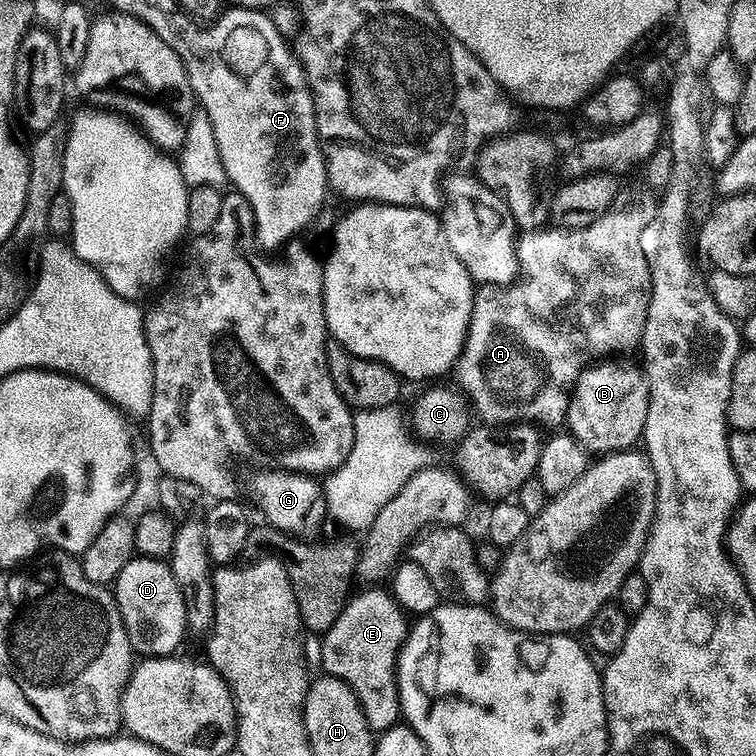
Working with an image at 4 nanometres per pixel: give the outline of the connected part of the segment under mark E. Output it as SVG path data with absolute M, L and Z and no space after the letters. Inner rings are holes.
M364 586L361 592L349 595L342 614L338 614L338 622L330 626L330 630L323 633L324 645L320 648L320 660L324 663L323 671L327 675L345 680L358 694L358 702L366 714L366 722L372 727L373 733L379 734L395 724L401 723L399 682L396 680L396 663L400 658L400 648L408 637L409 621L406 613L396 602L396 597L384 586Z

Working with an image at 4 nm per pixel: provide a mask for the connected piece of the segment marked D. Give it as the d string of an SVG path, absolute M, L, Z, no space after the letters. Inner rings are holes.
M137 555L118 574L114 585L116 605L133 649L141 657L173 655L189 631L188 611L184 596L174 578L171 567L164 560L151 560L148 556Z

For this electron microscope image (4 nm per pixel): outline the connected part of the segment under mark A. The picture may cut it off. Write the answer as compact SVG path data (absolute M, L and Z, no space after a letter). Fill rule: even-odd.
M632 184L621 187L620 193L614 198L610 210L585 228L558 228L549 227L547 230L528 230L519 237L516 246L516 257L520 260L520 275L507 287L499 284L486 284L475 289L472 298L472 317L468 333L464 339L464 345L460 351L460 356L456 360L454 369L455 383L460 392L467 397L467 403L474 409L475 415L481 416L483 423L488 426L507 426L517 422L535 422L537 425L545 424L548 430L556 428L565 423L568 419L568 398L570 389L576 382L576 377L580 375L585 367L584 351L588 351L592 358L604 358L615 348L636 348L640 339L644 337L644 327L646 326L646 310L650 306L650 294L652 293L652 279L650 278L650 266L646 262L646 254L642 250L642 230L654 218L658 196L652 188Z

